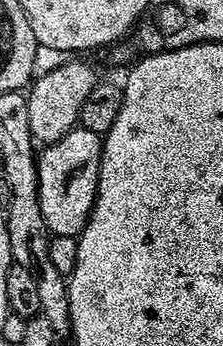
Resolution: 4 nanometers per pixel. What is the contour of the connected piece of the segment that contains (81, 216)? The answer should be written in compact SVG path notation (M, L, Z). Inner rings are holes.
M79 126L37 153L40 214L44 214L47 232L76 238L84 230L98 193L102 141L99 133Z

